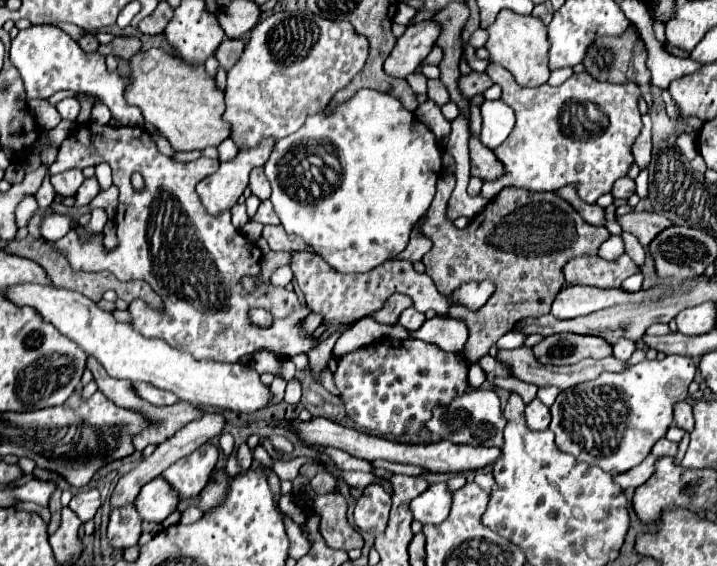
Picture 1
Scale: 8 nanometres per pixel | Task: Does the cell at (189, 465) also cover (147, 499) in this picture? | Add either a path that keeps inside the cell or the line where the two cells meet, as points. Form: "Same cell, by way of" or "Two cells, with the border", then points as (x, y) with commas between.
Two cells, with the border (162, 475), (177, 490), (177, 493), (180, 497), (180, 501)

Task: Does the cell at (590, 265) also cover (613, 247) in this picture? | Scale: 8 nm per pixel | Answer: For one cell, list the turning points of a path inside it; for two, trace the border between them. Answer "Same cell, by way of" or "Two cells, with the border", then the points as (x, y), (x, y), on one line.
Two cells, with the border (597, 255), (600, 256), (600, 258), (603, 258), (604, 260), (612, 261), (616, 260), (616, 258), (619, 258), (622, 254), (625, 254)

